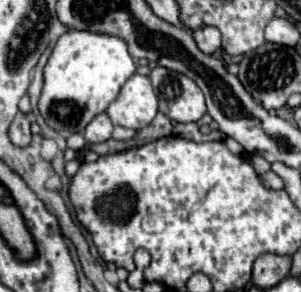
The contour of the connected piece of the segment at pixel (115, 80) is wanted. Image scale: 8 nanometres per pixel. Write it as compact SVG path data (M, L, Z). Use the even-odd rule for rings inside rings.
M67 30L55 44L49 62L45 66L45 86L39 98L39 110L41 116L47 120L47 124L57 130L61 136L71 136L75 132L83 132L85 126L101 112L107 110L107 106L117 98L121 86L127 82L129 76L135 74L135 58L127 52L127 42L119 36L103 36L99 32L79 32L79 30Z

